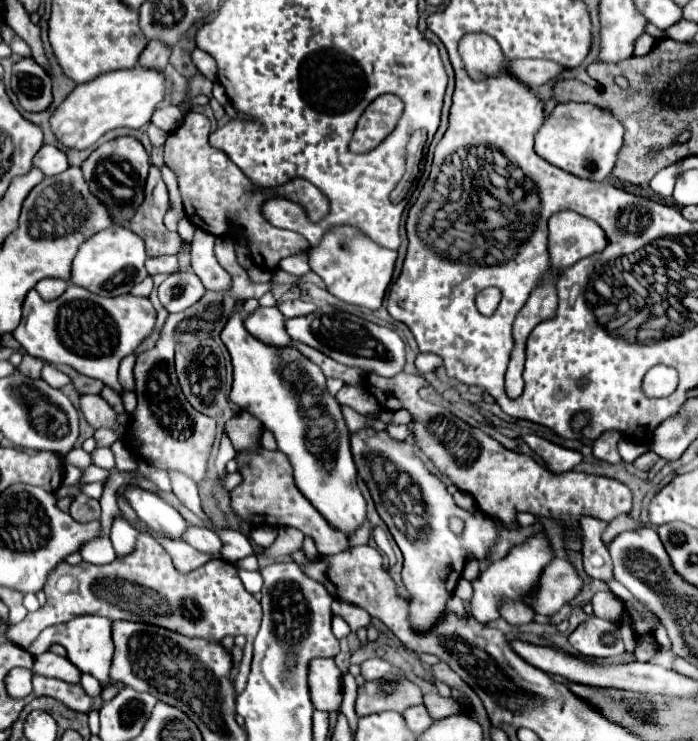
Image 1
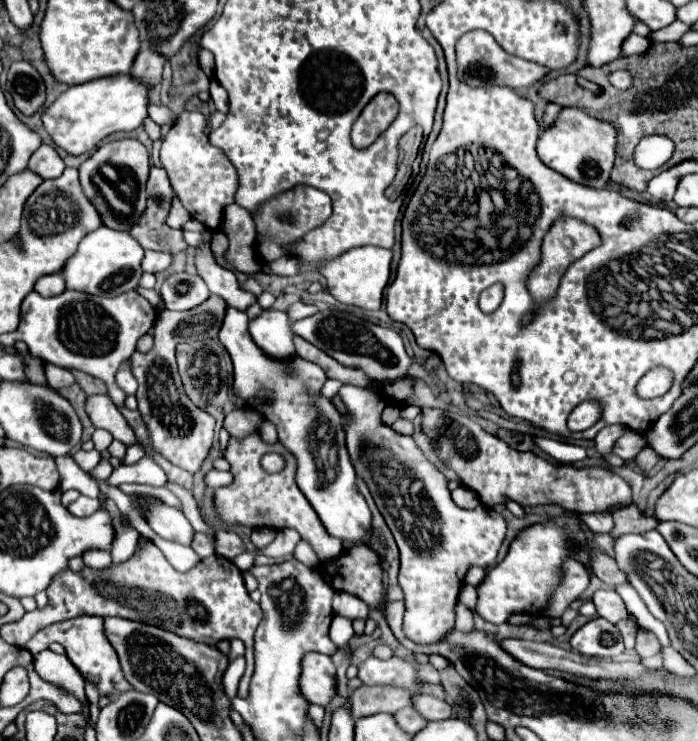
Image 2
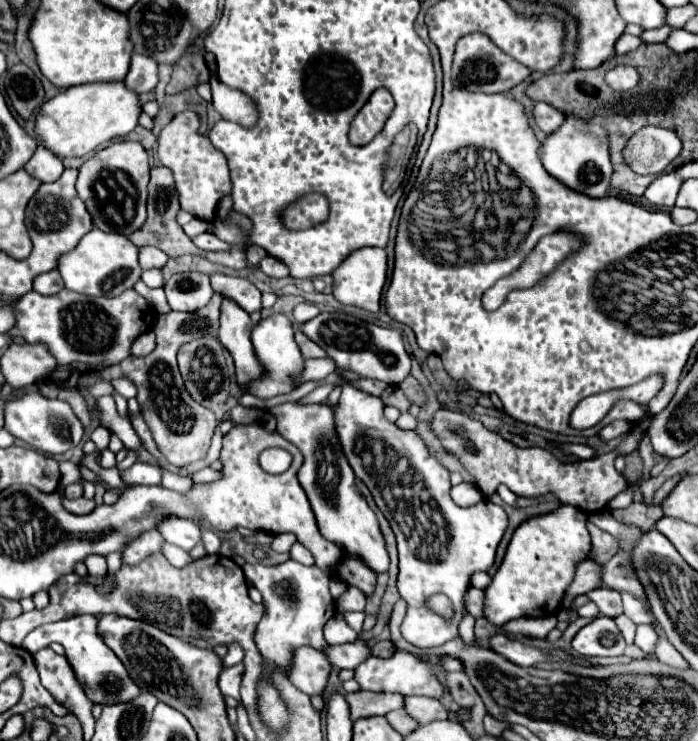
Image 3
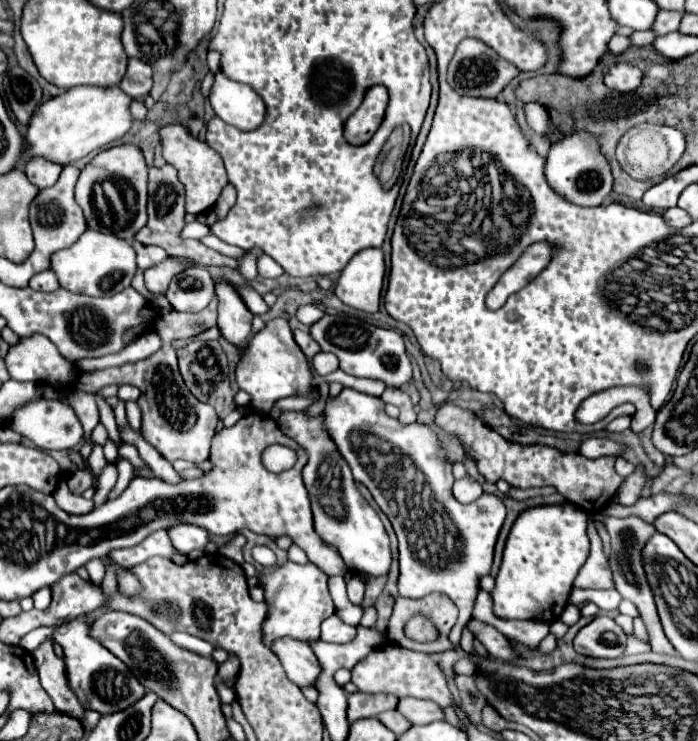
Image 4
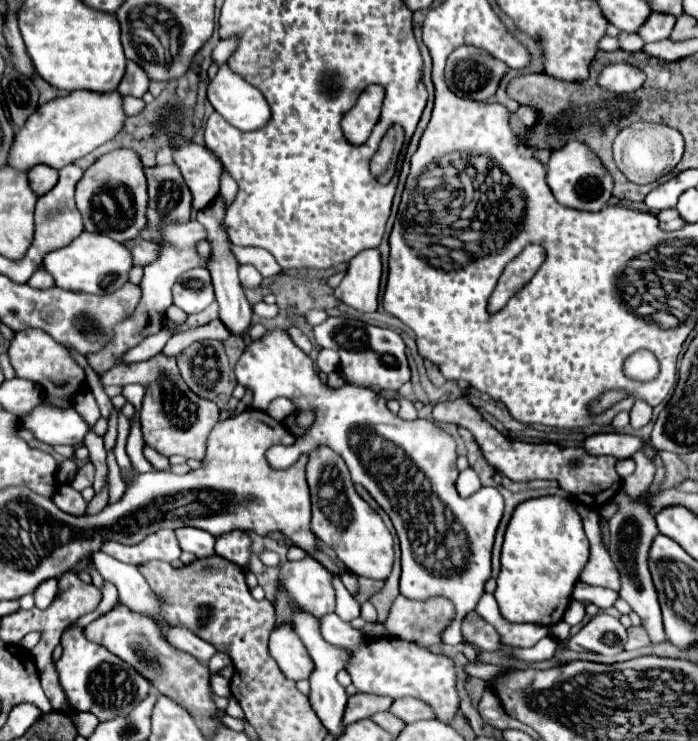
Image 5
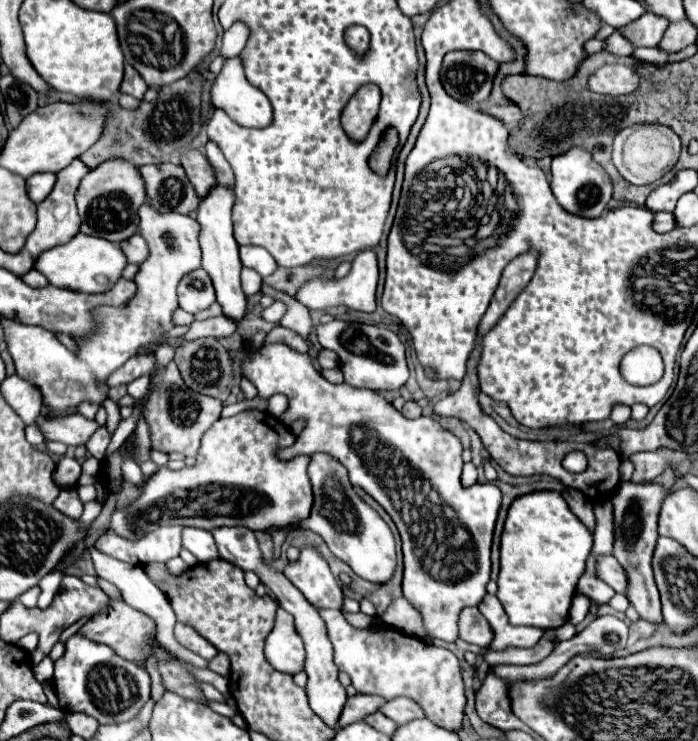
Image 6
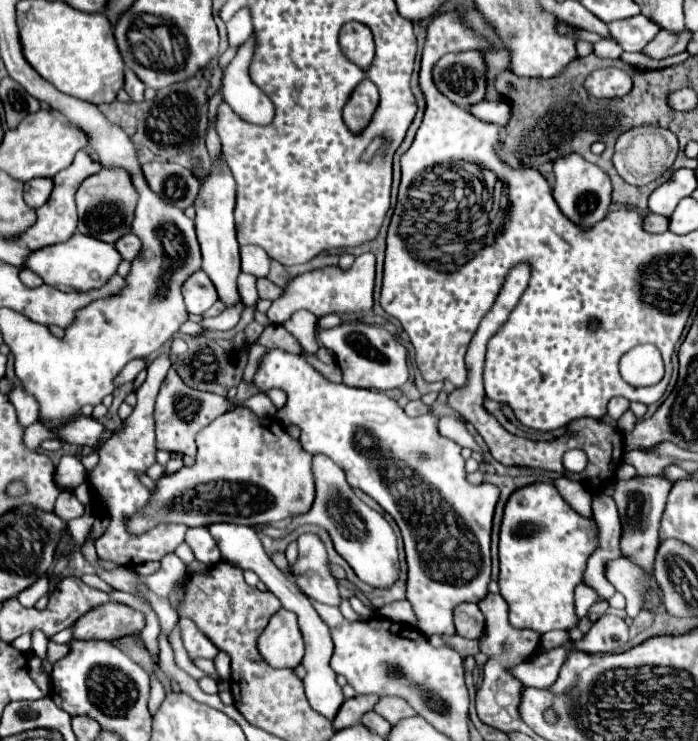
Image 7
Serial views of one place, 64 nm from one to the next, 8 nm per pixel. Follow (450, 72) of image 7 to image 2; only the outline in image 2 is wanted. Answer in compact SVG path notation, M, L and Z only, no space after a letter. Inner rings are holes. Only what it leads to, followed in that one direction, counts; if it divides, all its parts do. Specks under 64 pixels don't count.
M474 30L466 32L458 42L456 42L456 62L458 62L458 78L466 82L472 88L490 88L490 86L506 86L512 90L526 88L530 84L540 82L550 70L544 66L538 66L534 62L522 60L518 56L508 54L502 50L496 40L484 32L484 30Z

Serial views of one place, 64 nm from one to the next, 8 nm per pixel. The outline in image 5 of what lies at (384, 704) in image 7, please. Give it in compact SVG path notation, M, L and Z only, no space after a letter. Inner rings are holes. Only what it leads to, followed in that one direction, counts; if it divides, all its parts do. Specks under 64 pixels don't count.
M398 698L392 702L390 706L390 712L400 718L402 722L410 724L410 722L416 722L416 720L430 720L434 718L432 714L432 708L426 706L424 702L416 700L416 698Z

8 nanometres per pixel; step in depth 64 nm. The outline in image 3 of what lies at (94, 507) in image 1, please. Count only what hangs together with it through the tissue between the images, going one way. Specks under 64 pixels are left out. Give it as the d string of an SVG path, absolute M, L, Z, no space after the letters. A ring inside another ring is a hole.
M60 488L58 490L58 494L60 494L60 498L62 498L62 506L68 510L68 512L72 512L72 514L90 514L92 510L94 510L94 500L88 500L88 498L74 498L74 500L70 500L70 498L66 498L64 496L64 488Z

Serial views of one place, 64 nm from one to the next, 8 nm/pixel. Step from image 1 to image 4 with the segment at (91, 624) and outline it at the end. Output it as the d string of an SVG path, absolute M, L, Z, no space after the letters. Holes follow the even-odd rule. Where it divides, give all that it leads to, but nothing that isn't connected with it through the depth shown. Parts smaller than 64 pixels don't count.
M84 616L74 618L66 624L57 627L40 627L26 634L20 641L20 646L28 652L34 651L38 646L51 639L58 642L64 648L64 664L66 664L66 678L76 694L78 702L86 710L96 710L100 716L114 714L118 710L126 710L136 700L140 700L146 694L146 688L140 684L140 680L130 672L130 668L116 658L112 652L108 652L100 642L90 638L88 634L88 620Z

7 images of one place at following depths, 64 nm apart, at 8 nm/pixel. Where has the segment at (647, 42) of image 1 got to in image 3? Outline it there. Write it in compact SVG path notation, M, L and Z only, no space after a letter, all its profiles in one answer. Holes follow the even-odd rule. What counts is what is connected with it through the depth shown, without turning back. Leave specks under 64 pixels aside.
M622 34L622 38L618 38L618 40L616 40L614 50L616 50L616 54L626 54L626 52L630 52L630 50L638 48L638 46L640 46L638 36L628 36L628 34Z

